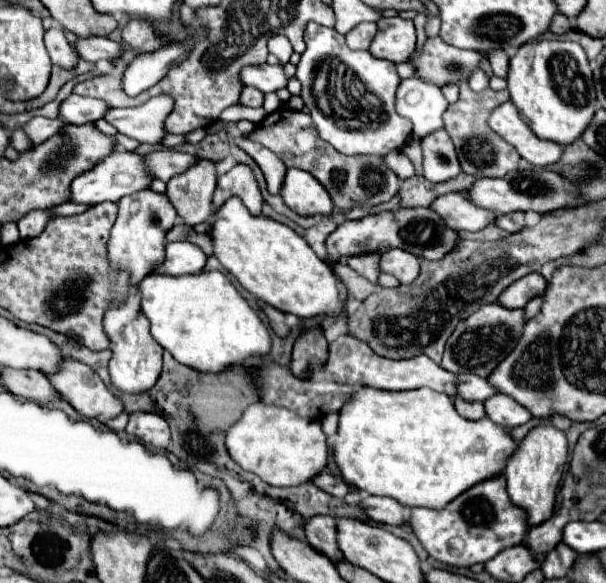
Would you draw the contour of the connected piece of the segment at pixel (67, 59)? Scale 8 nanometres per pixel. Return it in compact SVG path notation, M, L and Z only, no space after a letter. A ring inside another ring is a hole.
M51 28L45 32L45 46L49 52L49 58L55 66L63 70L73 70L77 66L77 54L71 50L71 44L63 36L61 28Z

